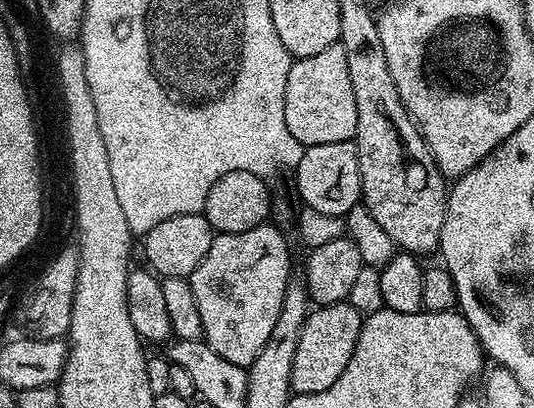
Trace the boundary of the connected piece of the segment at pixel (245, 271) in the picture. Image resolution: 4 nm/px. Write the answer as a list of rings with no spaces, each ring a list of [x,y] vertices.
[[[271,222],[258,224],[253,230],[240,232],[220,232],[209,246],[209,254],[201,258],[201,266],[193,270],[190,276],[193,298],[197,298],[197,310],[201,310],[203,339],[206,340],[225,362],[247,368],[261,354],[269,334],[273,334],[273,325],[277,323],[277,314],[287,297],[287,285],[292,283],[291,252],[287,249],[287,240],[271,225]]]

